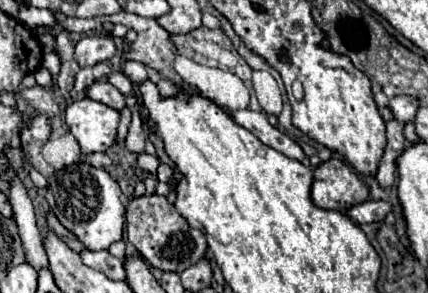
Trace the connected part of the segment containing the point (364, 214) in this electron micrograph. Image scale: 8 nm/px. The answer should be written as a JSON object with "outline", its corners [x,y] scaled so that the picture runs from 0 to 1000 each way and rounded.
{"outline":[[[855,683],[855,689],[832,696],[818,717],[808,717],[808,737],[836,771],[869,765],[869,758],[897,758],[907,730],[911,730],[911,696],[902,696],[893,683],[883,683],[883,689]]]}

